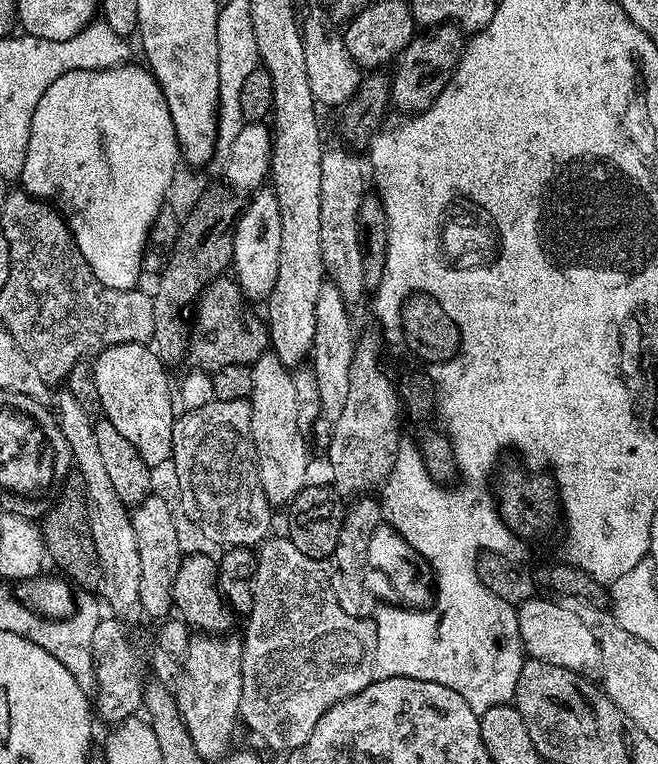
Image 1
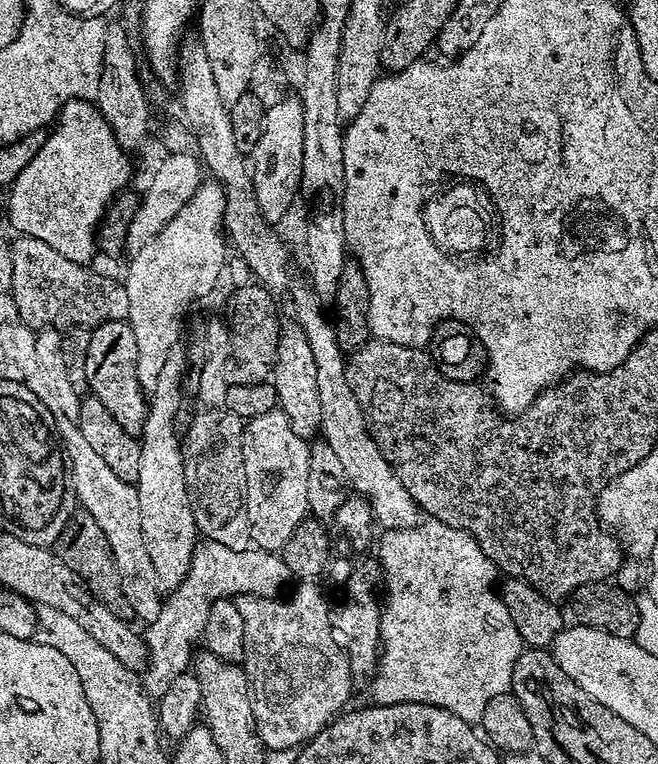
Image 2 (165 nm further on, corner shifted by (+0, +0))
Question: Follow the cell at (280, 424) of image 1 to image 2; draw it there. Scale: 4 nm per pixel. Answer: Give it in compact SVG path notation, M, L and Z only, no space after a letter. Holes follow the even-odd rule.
M282 411L258 414L258 418L244 425L244 465L248 487L248 524L252 528L255 547L265 552L279 553L294 534L294 530L309 515L307 504L307 478L310 471L309 441L294 434L290 418Z

